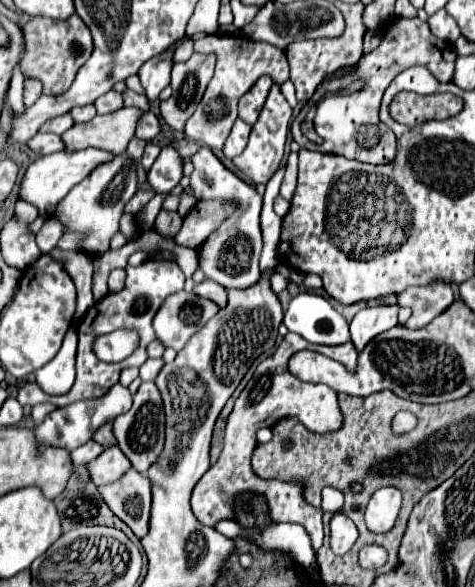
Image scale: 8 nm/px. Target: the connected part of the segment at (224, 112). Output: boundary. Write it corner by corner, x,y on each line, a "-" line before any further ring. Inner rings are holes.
209,34
205,38
197,38
195,52
215,54
217,66
215,66
215,76
209,82
201,104
197,106
195,114
187,120
185,136
189,136
191,140
197,140
201,146
221,150
231,132
233,122
237,120
239,98
259,80
259,76
269,74
273,78
273,82
277,82
277,84
283,84
285,80
289,80
287,56
283,50
273,48
271,44
255,42
245,36
225,36
225,34

